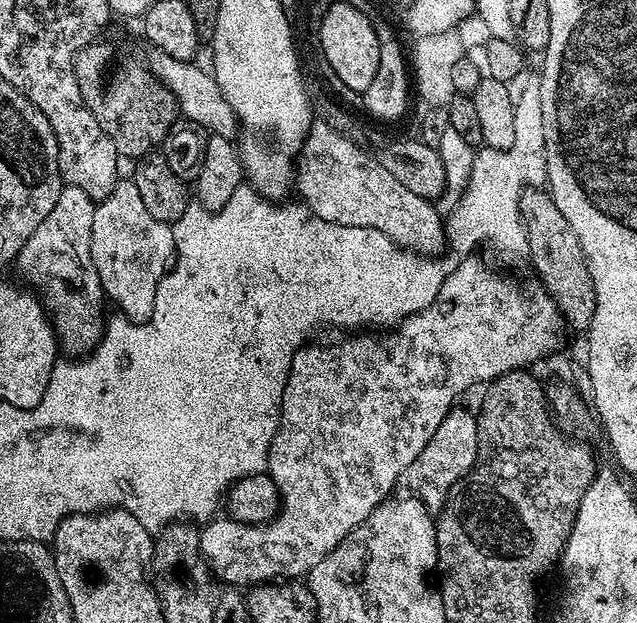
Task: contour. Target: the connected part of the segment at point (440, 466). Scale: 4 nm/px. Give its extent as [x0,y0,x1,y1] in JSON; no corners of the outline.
[403,407,477,511]

